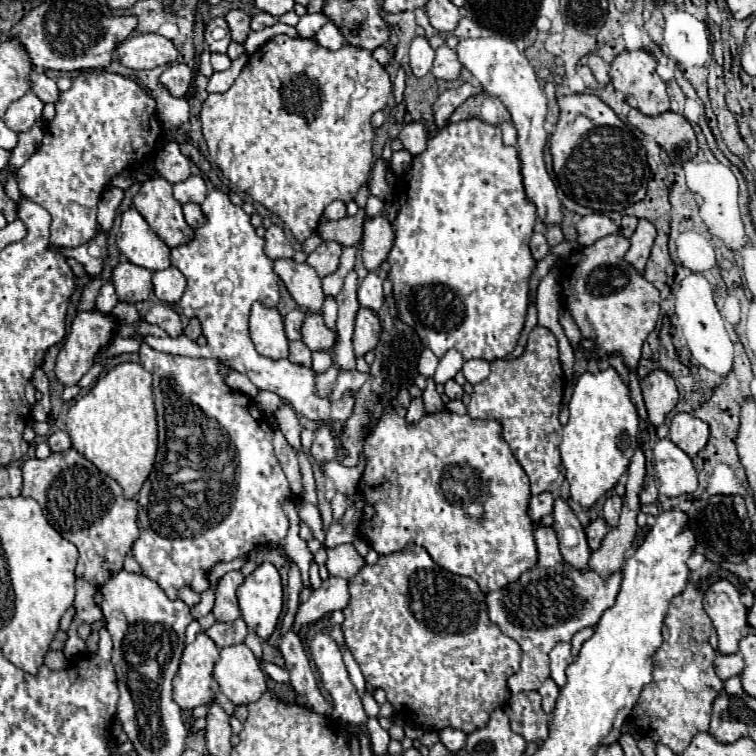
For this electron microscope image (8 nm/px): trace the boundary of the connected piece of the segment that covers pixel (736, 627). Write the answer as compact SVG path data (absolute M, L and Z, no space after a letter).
M719 579L705 591L703 605L717 629L719 653L737 653L741 631L747 625L747 607L741 603L739 591L727 579Z

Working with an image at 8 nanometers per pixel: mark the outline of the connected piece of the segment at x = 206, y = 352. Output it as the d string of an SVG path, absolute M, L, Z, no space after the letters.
M211 191L205 199L205 217L207 223L199 229L195 229L195 239L179 245L175 249L171 249L171 265L175 265L187 279L187 289L179 301L183 313L187 317L197 317L201 321L203 327L203 335L207 337L207 345L199 347L193 345L193 351L189 351L191 357L221 357L229 367L233 367L233 371L239 371L243 375L247 375L251 379L251 383L257 389L265 389L265 391L273 391L277 393L283 401L287 401L299 415L317 421L317 423L331 423L333 429L337 433L343 433L343 423L333 421L331 419L331 403L339 401L345 393L355 395L361 385L367 381L367 373L359 373L357 369L349 369L349 373L341 373L337 375L337 381L331 389L329 397L319 397L317 387L315 387L315 379L311 375L309 367L303 365L295 365L289 359L281 359L281 361L273 361L269 357L263 357L255 351L255 345L249 337L249 309L255 301L261 301L265 305L277 305L279 303L279 277L273 271L273 261L263 253L263 245L265 241L261 237L257 237L255 227L251 225L251 217L237 205L233 205L229 201L229 197L223 191Z

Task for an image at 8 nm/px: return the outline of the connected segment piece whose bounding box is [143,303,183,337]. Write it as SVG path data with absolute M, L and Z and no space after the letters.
M159 303L159 305L151 307L151 311L149 311L143 319L145 319L147 323L155 323L155 325L159 325L161 329L165 329L169 337L179 337L179 335L183 335L183 323L181 323L179 313L177 313L173 307L165 305L165 303Z

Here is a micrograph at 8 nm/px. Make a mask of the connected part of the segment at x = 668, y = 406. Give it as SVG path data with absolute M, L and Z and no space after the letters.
M663 369L651 371L641 381L641 389L643 389L645 405L649 411L649 431L653 433L661 425L665 415L677 405L679 391L677 391L675 379Z

